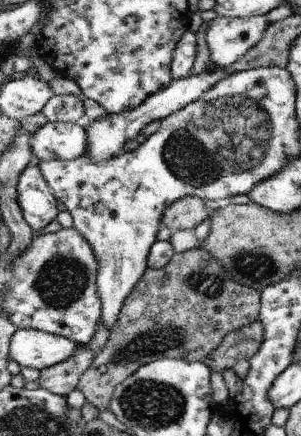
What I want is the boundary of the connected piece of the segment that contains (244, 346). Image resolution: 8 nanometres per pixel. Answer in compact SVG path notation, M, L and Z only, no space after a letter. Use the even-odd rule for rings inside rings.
M259 320L235 329L224 336L220 345L209 353L204 363L211 371L232 369L239 360L252 359L264 341L264 329Z

